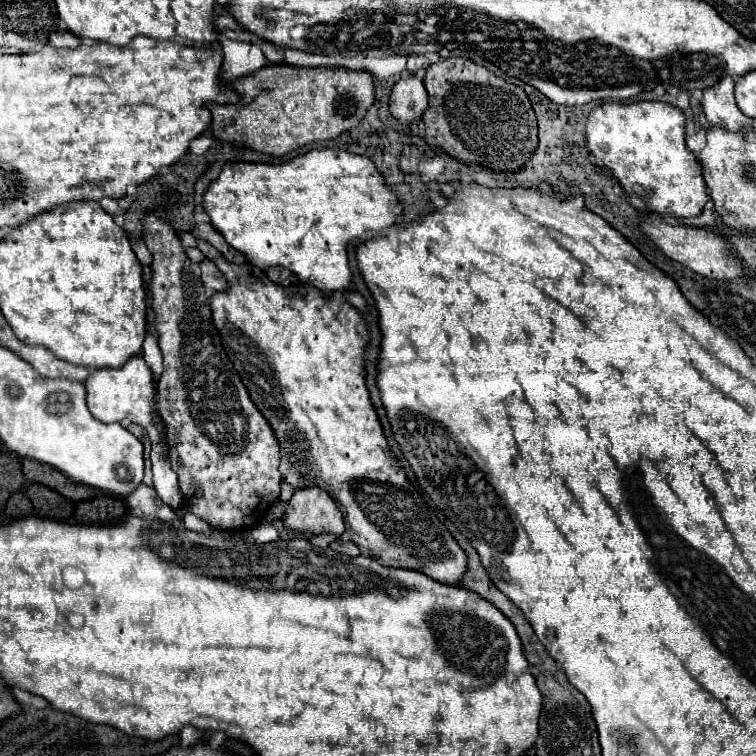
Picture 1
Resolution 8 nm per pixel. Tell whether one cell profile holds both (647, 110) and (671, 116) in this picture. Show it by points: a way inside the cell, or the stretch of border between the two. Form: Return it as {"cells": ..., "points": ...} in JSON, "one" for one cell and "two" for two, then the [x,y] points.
{"cells":"one","points":[[659,116]]}

